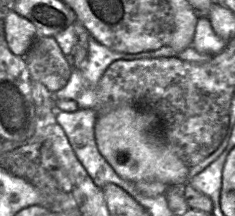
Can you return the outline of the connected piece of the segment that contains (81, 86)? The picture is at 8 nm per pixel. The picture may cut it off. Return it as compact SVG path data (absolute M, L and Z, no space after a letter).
M95 39L89 41L88 51L84 64L81 67L74 67L68 83L54 93L54 98L73 100L81 109L94 109L98 106L98 82L113 62L175 55L174 50L169 46L135 54L120 53L100 44Z

